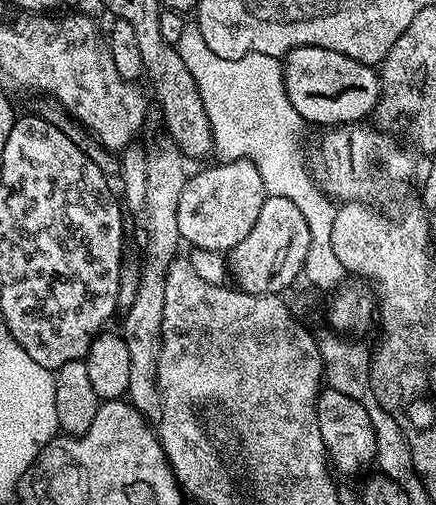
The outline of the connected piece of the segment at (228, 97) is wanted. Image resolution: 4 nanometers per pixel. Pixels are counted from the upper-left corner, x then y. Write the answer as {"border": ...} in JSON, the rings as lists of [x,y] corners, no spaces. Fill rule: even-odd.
{"border":[[[187,24],[180,40],[176,44],[180,52],[180,60],[192,74],[192,80],[198,85],[200,100],[204,104],[204,112],[208,116],[208,124],[212,128],[214,150],[222,153],[226,160],[236,158],[256,159],[258,174],[266,180],[267,195],[282,197],[290,194],[291,198],[318,198],[318,210],[330,210],[331,195],[310,175],[306,167],[306,158],[302,155],[302,117],[292,108],[292,100],[286,95],[286,85],[282,79],[282,62],[272,54],[245,54],[243,58],[225,58],[216,56],[208,44],[204,44],[204,36],[197,25]]]}

